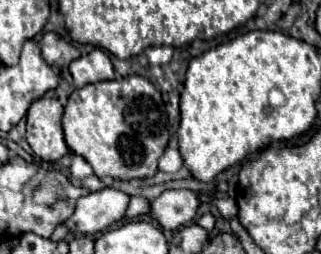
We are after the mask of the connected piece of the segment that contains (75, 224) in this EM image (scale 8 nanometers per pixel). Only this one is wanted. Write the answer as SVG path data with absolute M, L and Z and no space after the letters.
M114 188L90 192L88 196L82 196L76 202L76 210L66 220L66 226L72 232L80 232L80 234L102 232L114 222L124 218L128 202L130 196Z

